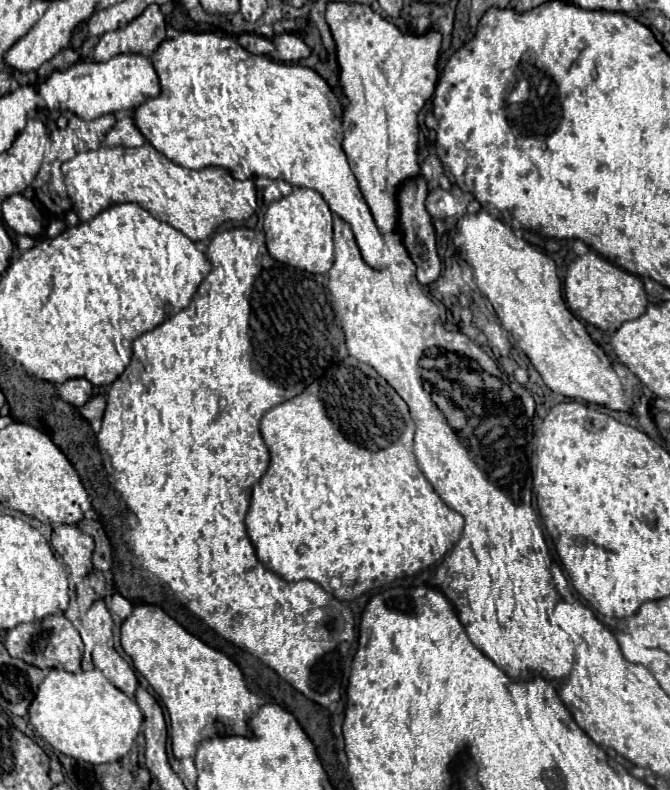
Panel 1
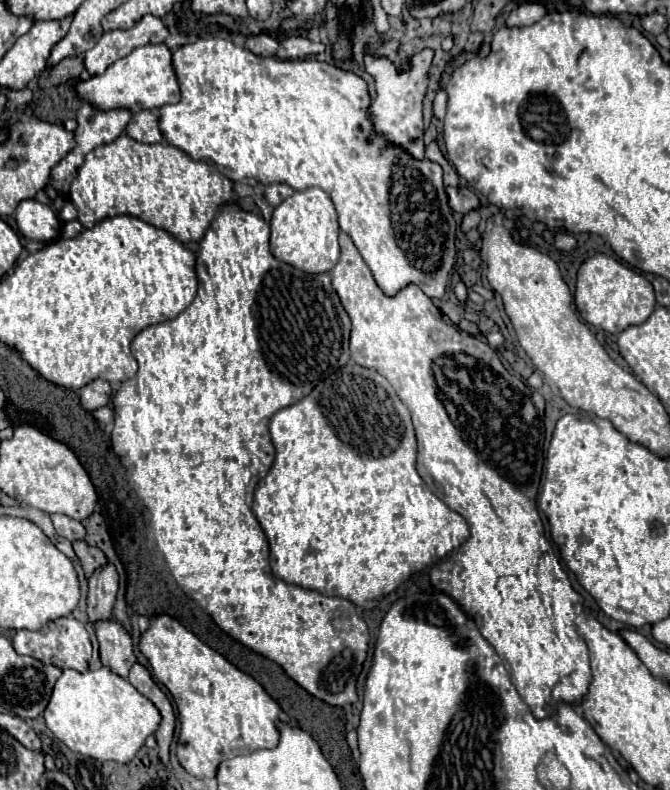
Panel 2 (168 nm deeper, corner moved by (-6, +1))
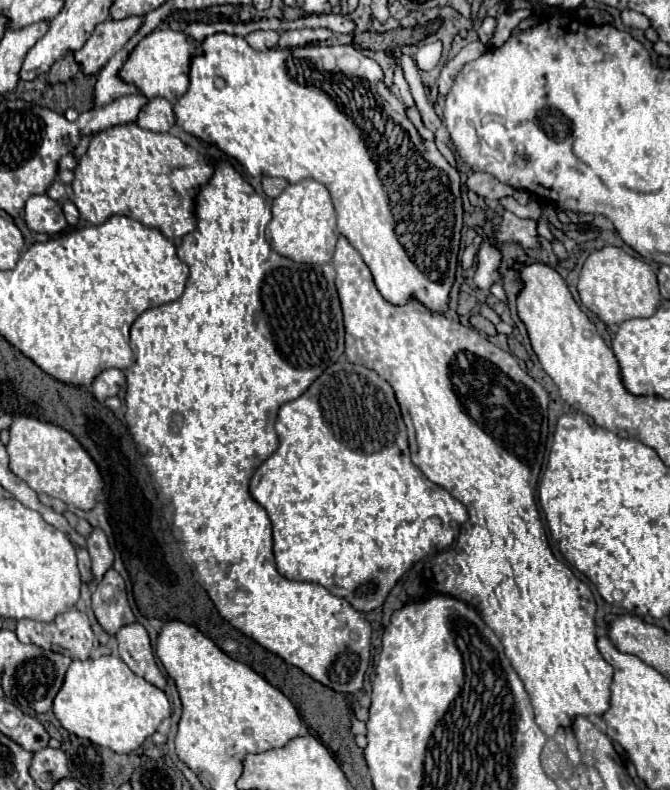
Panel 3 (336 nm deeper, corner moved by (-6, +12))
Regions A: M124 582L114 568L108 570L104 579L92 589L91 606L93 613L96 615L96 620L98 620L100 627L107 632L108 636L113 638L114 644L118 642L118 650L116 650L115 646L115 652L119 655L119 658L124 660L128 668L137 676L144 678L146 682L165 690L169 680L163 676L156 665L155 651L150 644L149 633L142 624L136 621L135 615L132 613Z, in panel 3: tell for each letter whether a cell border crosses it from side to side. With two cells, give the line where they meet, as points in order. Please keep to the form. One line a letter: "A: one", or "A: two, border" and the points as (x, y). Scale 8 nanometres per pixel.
A: two, border (136, 622), (125, 625), (113, 639)

